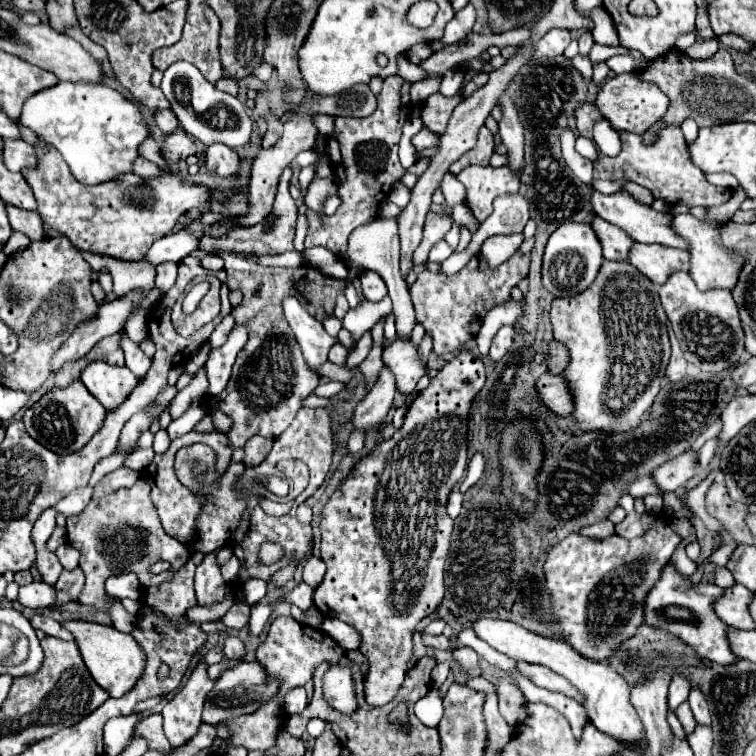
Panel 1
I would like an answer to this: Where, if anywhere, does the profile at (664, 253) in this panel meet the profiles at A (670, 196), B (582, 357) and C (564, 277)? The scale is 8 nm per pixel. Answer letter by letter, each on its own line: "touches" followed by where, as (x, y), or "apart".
A: apart
B: touches (642, 273)
C: apart

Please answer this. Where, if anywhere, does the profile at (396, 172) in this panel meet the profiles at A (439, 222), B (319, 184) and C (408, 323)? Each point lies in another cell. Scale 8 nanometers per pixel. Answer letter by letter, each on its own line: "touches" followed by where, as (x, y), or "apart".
A: apart
B: touches (315, 212)
C: touches (352, 231)

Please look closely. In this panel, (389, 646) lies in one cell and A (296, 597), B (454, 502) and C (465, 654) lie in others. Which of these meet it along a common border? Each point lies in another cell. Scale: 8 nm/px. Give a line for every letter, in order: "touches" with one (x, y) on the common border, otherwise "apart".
A: touches (313, 596)
B: touches (447, 502)
C: apart

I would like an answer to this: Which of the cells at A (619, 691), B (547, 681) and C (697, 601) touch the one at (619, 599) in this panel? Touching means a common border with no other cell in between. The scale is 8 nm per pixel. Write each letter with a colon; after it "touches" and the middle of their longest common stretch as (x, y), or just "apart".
A: touches (582, 653)
B: apart
C: touches (650, 589)

